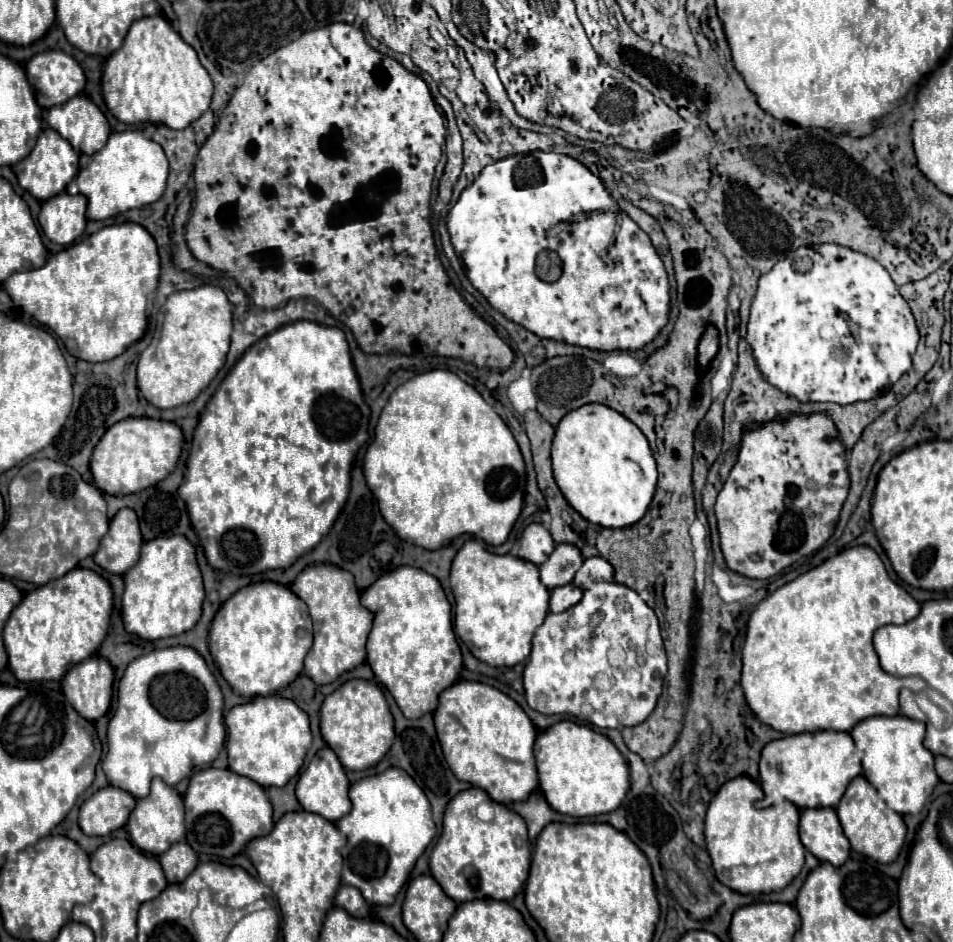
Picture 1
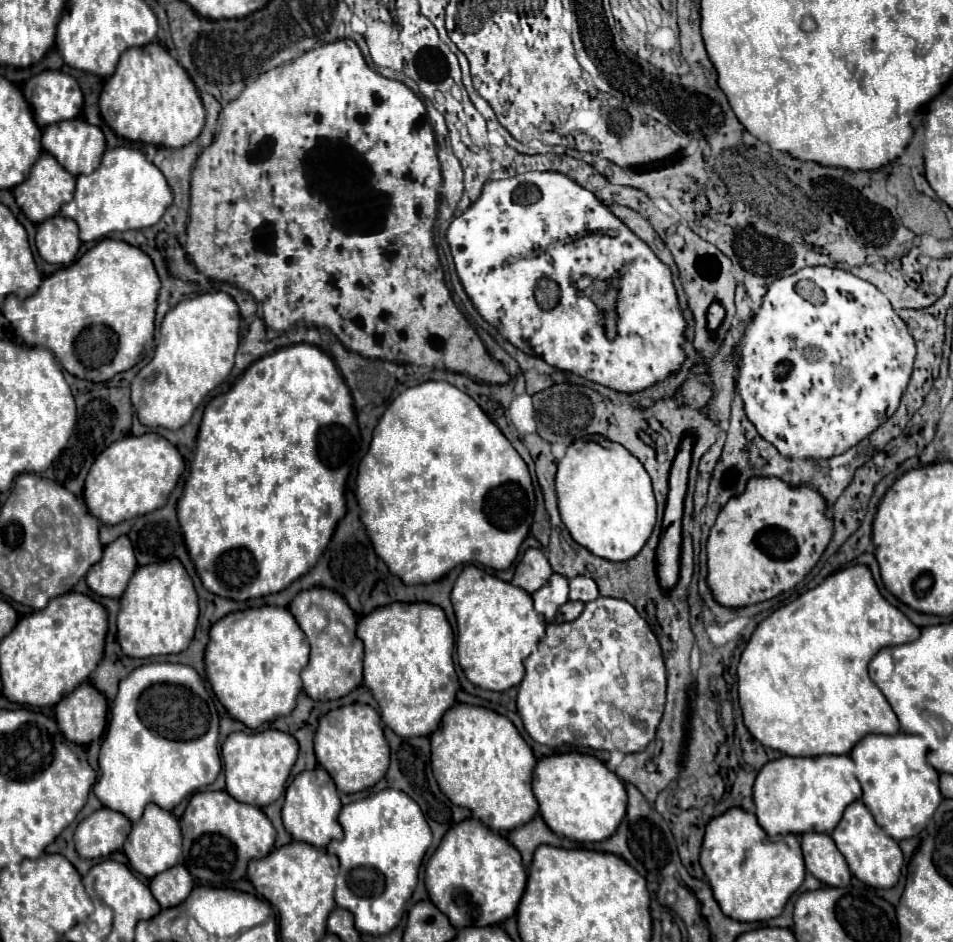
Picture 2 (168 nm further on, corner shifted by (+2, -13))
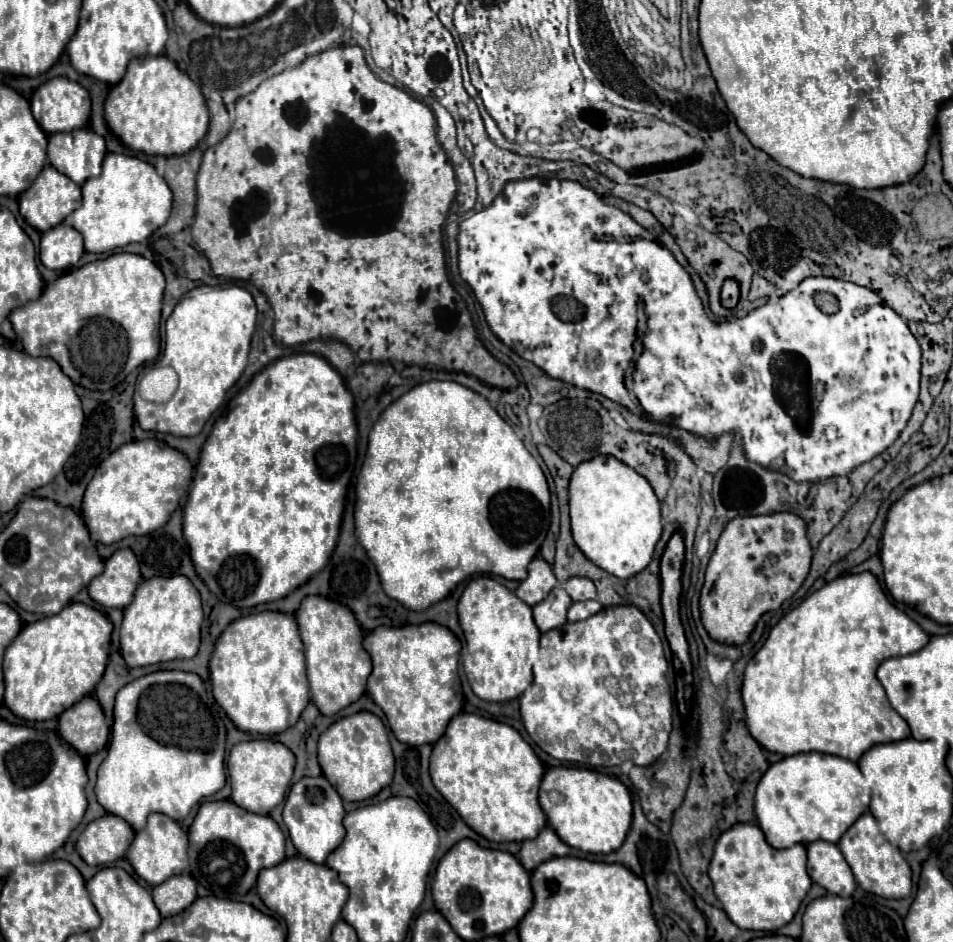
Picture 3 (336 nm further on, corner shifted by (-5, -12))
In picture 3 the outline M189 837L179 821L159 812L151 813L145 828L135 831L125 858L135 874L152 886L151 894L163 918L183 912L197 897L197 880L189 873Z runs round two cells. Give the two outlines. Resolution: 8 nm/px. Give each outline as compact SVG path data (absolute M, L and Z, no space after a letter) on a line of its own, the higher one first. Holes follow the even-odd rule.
M153 812L148 816L145 828L135 831L125 858L132 864L135 874L153 887L189 869L188 848L188 833L183 830L179 821L172 820L162 813Z
M185 871L153 886L151 894L163 918L183 912L197 897L197 880Z

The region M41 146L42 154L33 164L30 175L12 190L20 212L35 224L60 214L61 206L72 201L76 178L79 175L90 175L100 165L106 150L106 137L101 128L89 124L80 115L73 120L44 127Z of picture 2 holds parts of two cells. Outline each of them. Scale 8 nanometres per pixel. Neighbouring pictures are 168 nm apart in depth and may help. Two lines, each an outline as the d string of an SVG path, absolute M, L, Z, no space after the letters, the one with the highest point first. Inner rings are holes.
M80 115L73 120L61 121L44 127L41 146L42 152L55 157L65 171L77 178L79 175L90 175L100 165L101 157L106 150L106 137L101 128L89 124Z
M42 152L37 162L33 164L30 175L12 190L12 194L20 212L24 213L31 223L38 224L46 218L60 214L61 206L72 201L75 188L76 177L65 171L55 157Z

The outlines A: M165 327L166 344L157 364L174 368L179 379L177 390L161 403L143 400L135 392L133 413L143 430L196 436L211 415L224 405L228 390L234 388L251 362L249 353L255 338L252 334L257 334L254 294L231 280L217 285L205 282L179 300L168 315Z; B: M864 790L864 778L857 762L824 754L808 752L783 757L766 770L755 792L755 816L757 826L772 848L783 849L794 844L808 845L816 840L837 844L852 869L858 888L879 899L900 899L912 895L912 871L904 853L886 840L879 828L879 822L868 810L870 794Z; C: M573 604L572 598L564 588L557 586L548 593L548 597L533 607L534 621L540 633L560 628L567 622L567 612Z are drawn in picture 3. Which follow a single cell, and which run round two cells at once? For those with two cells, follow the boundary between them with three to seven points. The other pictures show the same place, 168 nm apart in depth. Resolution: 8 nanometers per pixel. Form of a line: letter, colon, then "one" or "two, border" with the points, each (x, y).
A: one
B: two, border (868, 811), (864, 811), (845, 830), (837, 843)
C: one

